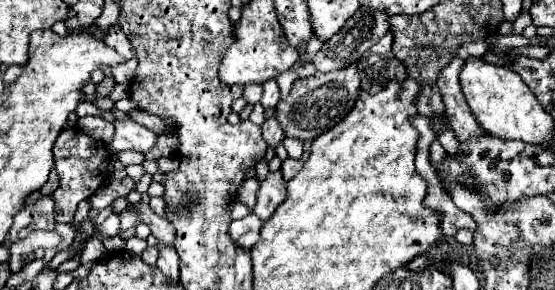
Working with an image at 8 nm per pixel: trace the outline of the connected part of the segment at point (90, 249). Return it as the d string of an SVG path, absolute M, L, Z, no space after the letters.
M91 239L91 244L86 244L83 248L83 253L80 256L80 264L101 259L106 254L106 249L103 244L97 239Z

